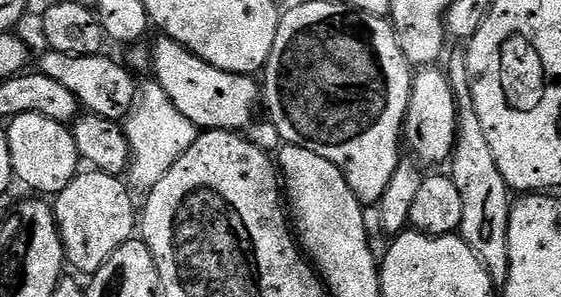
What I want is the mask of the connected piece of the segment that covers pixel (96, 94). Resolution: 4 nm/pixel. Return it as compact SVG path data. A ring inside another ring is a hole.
M44 50L39 59L38 74L57 81L64 89L69 89L84 112L99 115L102 119L112 121L126 120L128 113L137 98L136 76L126 66L123 67L107 53L97 55L70 55ZM135 78L135 79L134 79Z

